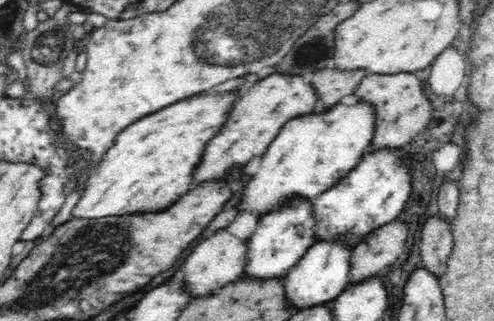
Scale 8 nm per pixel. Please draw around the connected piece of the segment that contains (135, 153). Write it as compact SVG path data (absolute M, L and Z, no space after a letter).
M230 91L186 98L127 126L118 133L114 146L103 154L100 166L87 176L78 203L71 211L73 218L144 214L174 204L196 187L192 186L194 168L202 160L206 142L225 125L236 96Z

